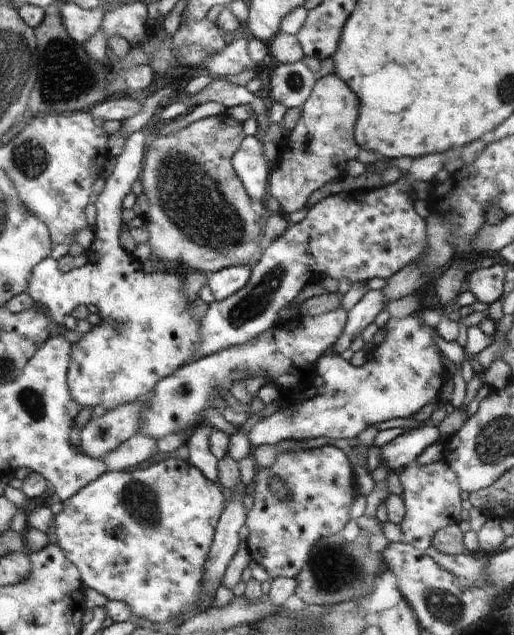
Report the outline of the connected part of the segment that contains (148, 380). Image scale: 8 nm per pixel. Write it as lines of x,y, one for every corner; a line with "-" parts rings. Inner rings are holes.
136,131
128,135
123,151
117,156
117,163
111,175
106,179
105,188
96,196
93,204
92,226
94,240
89,248
88,260
80,268
73,268
68,272
59,268
59,263
51,257
40,261
33,267
33,275
27,293
37,301
49,308
49,314
55,319
58,327
66,314
70,314
76,307
85,304
97,306
101,322
93,326
89,332
83,334
79,341
70,345
69,369
66,378
70,386
71,395
82,406
105,407
113,411
119,406
125,406
140,398
153,393
154,387
161,379
170,376
175,370
191,362
202,345
200,332
200,319
191,309
191,301
187,299
185,281
179,273
156,271
147,274
142,263
132,253
121,245
120,233
125,226
122,219
123,209
121,203
131,192
131,185
140,179
146,152
147,139

